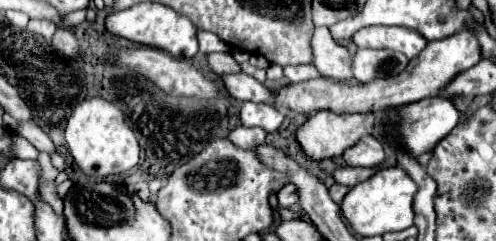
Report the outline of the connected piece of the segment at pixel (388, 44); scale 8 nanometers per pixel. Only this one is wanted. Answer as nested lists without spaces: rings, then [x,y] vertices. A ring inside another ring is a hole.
[[[368,26],[360,28],[352,42],[358,48],[388,48],[406,54],[410,60],[416,58],[426,48],[426,38],[416,34],[416,30],[408,28],[394,28],[394,26]]]

